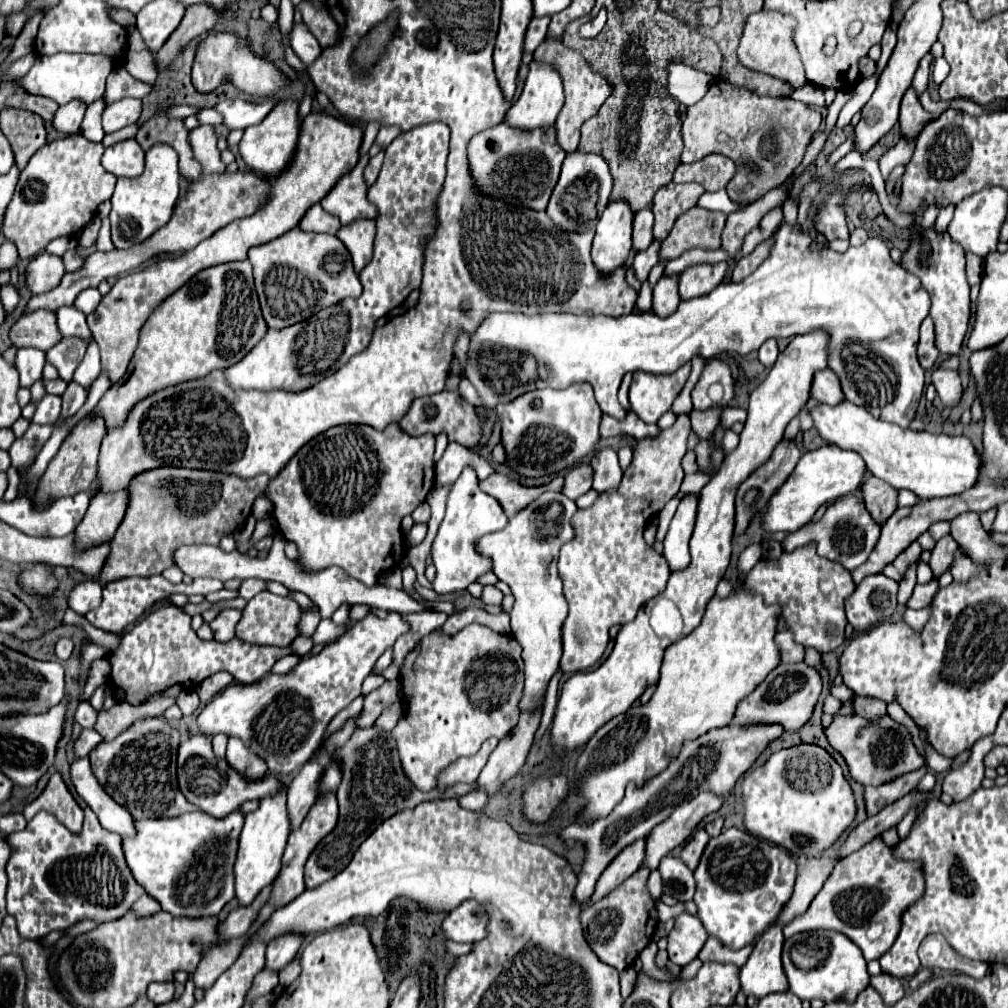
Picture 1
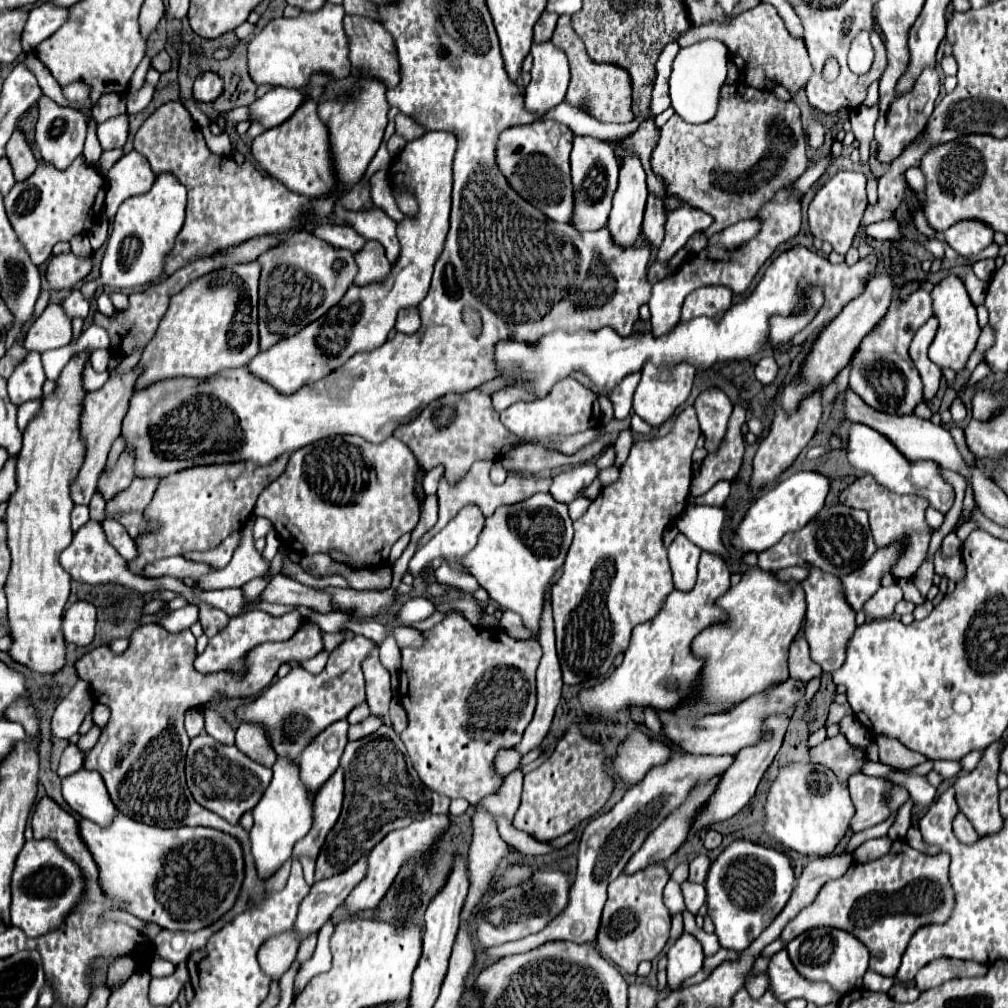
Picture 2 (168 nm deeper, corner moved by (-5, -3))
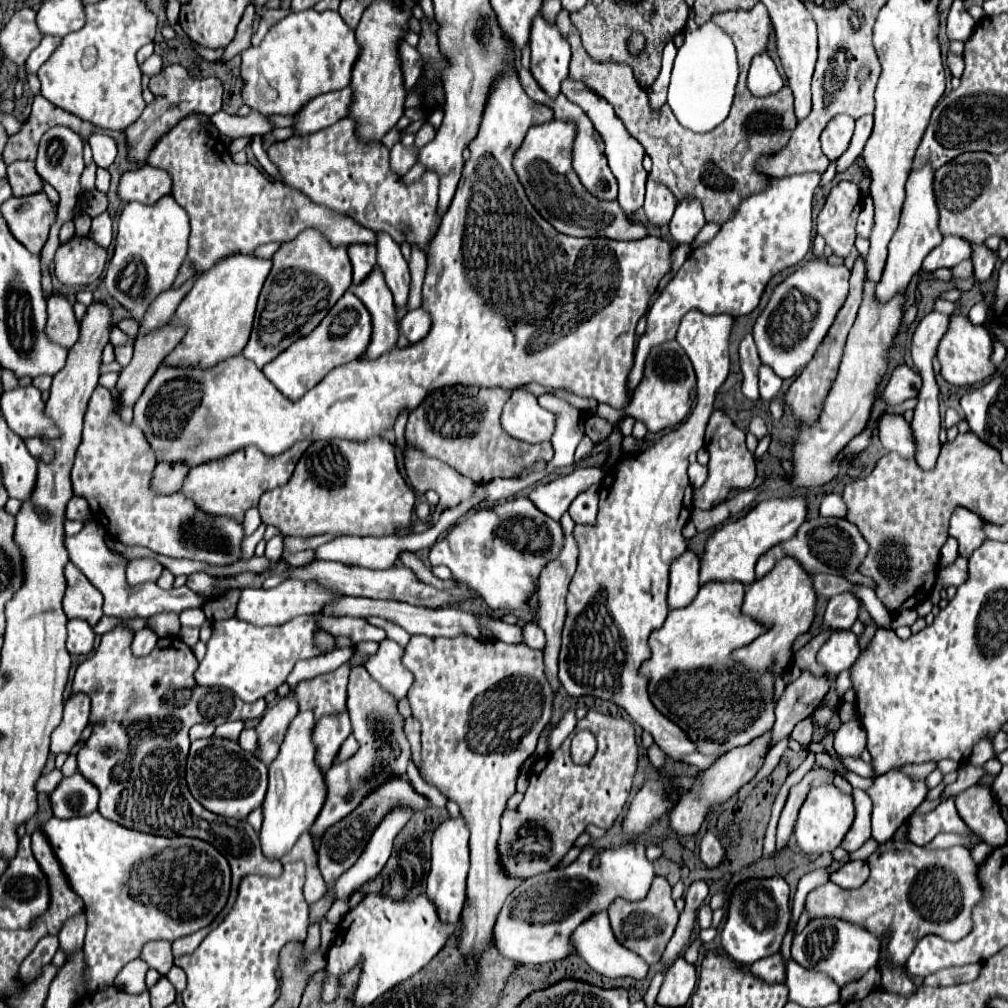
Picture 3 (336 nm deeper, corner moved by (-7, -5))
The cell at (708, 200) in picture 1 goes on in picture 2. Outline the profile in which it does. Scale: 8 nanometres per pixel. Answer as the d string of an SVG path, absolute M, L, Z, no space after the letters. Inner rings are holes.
M679 206L669 212L667 216L667 226L665 226L665 240L659 246L657 260L667 262L671 256L685 246L685 242L695 234L703 232L711 226L713 218L701 210L689 208L689 206Z

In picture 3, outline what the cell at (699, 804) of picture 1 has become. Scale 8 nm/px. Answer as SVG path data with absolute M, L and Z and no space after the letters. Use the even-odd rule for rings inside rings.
M807 670L787 686L781 700L775 706L775 724L771 728L771 746L781 738L789 736L797 722L811 716L813 710L823 702L829 690L827 676L815 678Z

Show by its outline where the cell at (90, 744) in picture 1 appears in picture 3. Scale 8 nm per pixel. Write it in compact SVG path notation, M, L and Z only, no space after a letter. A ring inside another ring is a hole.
M55 768L53 772L43 774L43 776L39 778L39 782L37 782L37 792L51 794L51 792L59 786L59 782L61 782L61 780L63 780L63 772L61 772L59 768Z

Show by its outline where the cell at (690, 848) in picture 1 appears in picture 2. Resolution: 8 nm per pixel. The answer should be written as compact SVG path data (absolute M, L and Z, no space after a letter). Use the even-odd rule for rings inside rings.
M697 856L689 866L689 882L695 882L695 884L703 884L705 882L705 876L707 876L707 870L709 870L709 858L707 856Z

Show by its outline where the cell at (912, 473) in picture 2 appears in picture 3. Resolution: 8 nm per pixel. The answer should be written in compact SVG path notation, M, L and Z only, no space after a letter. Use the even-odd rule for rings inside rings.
M957 506L953 510L949 534L959 540L959 554L965 558L969 558L971 552L985 540L985 534L981 532L981 518L965 506Z

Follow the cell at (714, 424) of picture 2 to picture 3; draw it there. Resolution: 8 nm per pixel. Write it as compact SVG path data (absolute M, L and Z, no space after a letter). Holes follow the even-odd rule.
M713 410L709 418L707 434L705 434L705 448L711 456L709 478L701 488L693 492L693 506L703 508L703 510L713 508L715 504L723 502L731 488L743 490L743 488L749 488L755 480L755 458L745 446L745 432L739 430L723 410Z

